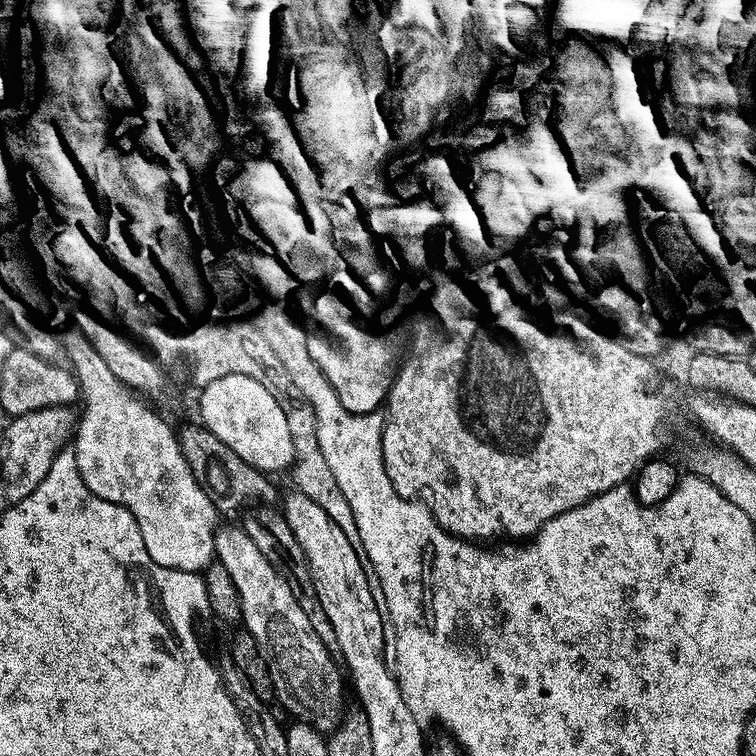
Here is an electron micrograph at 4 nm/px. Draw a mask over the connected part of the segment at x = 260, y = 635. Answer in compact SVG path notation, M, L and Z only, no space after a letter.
M240 526L221 527L217 531L215 559L226 566L230 578L234 578L234 586L238 586L244 615L242 624L254 636L269 667L276 692L275 703L281 704L297 721L323 734L331 734L340 725L346 711L346 680L341 665L332 659L326 646L322 646L318 634L314 634L314 626L310 626L306 614L302 614L302 606L294 602L288 579L267 560Z

